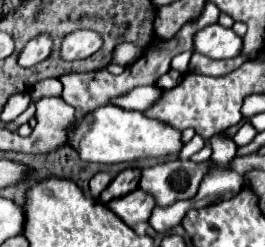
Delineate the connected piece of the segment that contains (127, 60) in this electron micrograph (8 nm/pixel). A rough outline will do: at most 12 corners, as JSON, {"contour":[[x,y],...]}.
{"contour":[[124,42],[116,48],[112,62],[132,64],[140,56],[140,48]]}

